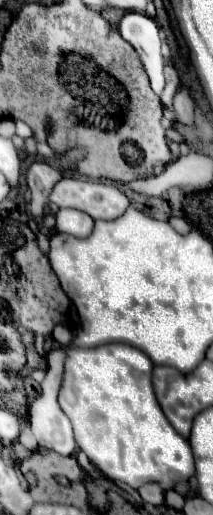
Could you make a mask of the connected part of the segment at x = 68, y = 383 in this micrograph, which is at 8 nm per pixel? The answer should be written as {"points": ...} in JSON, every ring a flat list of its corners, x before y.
{"points":[[108,343,92,349,68,347,58,401,72,423,76,443,110,479,128,483,134,489,144,483,160,483,164,489,172,489,176,481,188,481,194,475,194,459,190,443,168,425,154,397,152,367,144,353,126,343]]}

